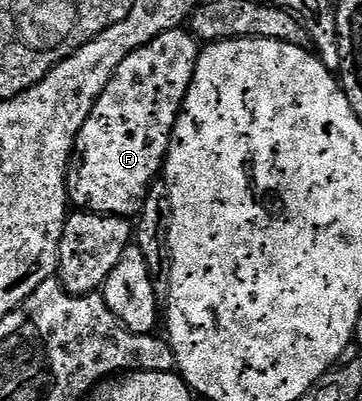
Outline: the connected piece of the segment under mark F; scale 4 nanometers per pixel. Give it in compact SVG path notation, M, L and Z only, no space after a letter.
M179 28L156 36L156 40L132 52L128 60L124 60L124 64L116 68L112 80L108 80L108 88L104 88L100 100L96 100L88 120L84 120L84 128L80 128L74 142L66 190L70 194L71 203L77 209L91 210L97 214L115 214L128 219L141 214L146 193L163 169L178 113L182 110L194 79L199 53L198 39L189 29Z

